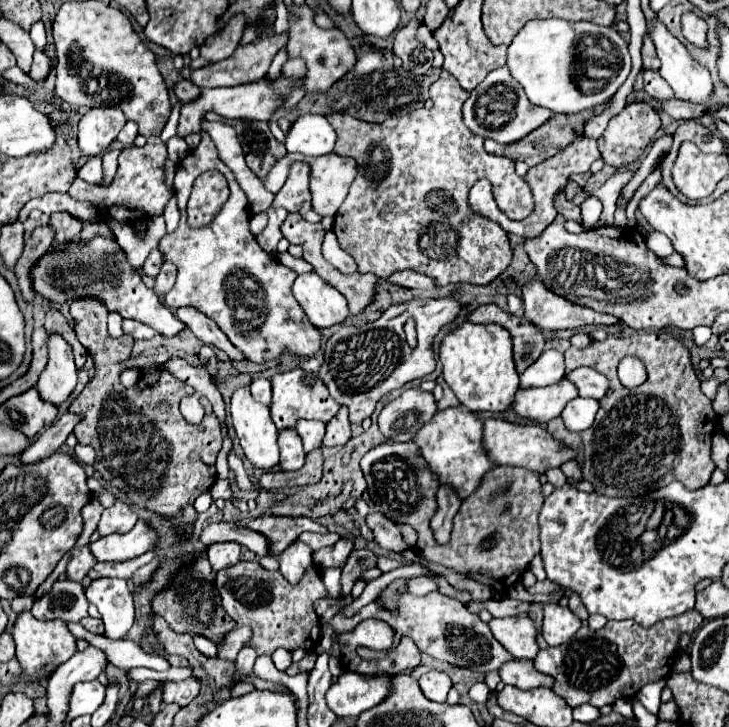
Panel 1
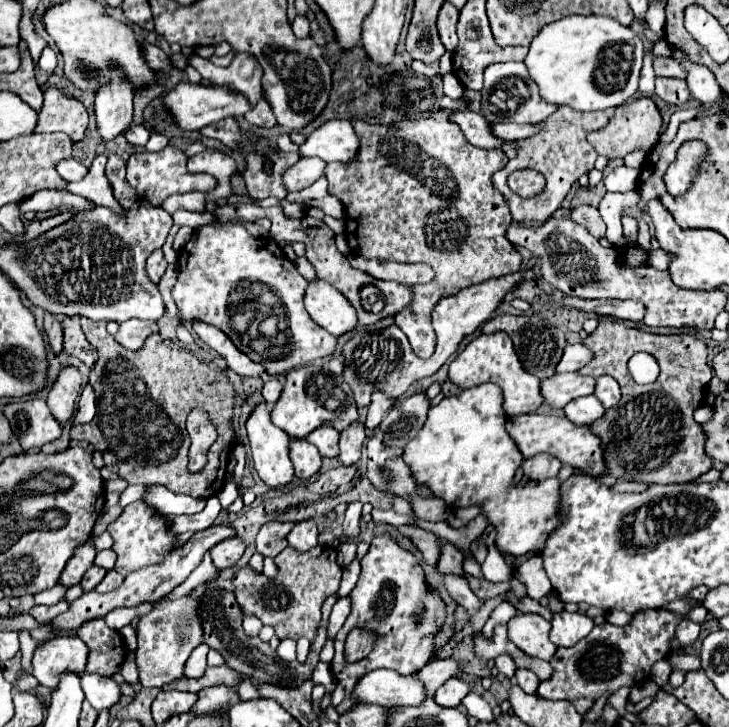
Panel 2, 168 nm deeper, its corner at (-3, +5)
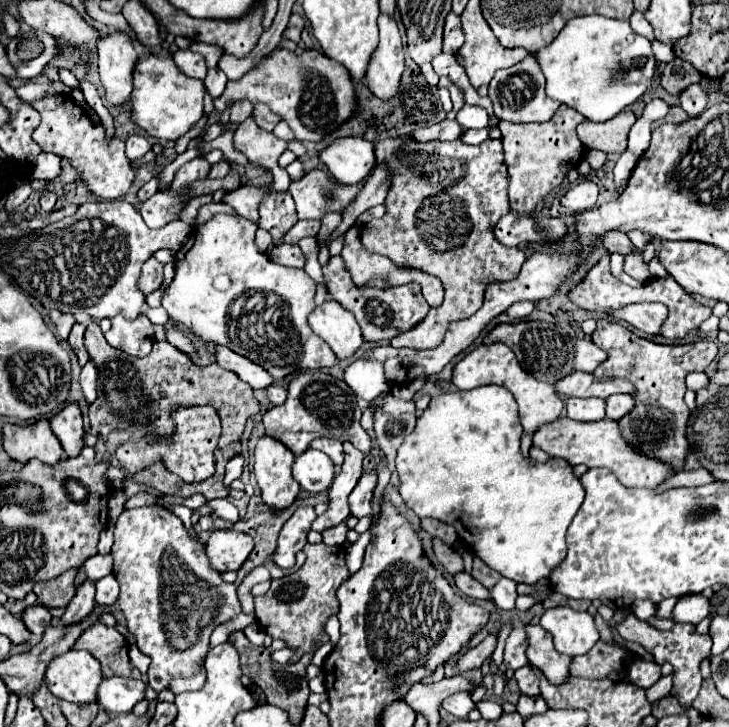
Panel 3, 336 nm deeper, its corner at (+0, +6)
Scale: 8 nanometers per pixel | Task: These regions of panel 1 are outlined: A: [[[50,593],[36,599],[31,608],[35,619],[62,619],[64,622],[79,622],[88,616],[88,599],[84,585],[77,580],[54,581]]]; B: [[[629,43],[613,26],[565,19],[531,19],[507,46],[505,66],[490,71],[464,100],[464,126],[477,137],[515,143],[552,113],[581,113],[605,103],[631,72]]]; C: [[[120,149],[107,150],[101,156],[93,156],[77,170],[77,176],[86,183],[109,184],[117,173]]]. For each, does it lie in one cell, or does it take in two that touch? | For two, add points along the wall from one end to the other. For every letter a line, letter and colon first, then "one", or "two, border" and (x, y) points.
A: one
B: two, border (506, 66), (509, 74), (523, 88), (527, 97), (534, 104), (548, 108), (552, 112)
C: two, border (101, 156), (100, 160), (103, 171), (101, 184)

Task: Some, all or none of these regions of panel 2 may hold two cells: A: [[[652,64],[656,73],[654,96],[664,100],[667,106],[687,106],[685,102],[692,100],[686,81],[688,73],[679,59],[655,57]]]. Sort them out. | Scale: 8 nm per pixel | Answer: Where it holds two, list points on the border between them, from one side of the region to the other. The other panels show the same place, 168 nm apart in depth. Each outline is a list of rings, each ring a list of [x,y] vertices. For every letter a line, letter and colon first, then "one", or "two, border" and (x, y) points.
A: two, border (656, 77), (665, 76), (685, 79)

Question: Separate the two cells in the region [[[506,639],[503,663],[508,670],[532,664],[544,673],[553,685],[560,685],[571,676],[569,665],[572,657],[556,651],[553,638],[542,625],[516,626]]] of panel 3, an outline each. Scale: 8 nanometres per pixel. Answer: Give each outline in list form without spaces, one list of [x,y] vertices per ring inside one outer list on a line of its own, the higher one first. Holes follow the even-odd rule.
[[[523,624],[524,633],[527,634],[526,657],[529,664],[540,669],[546,679],[553,685],[560,685],[571,676],[569,665],[572,657],[556,651],[553,638],[542,625]]]
[[[516,626],[506,639],[503,663],[508,670],[520,669],[529,664],[525,649],[527,648],[527,634],[522,626]]]

